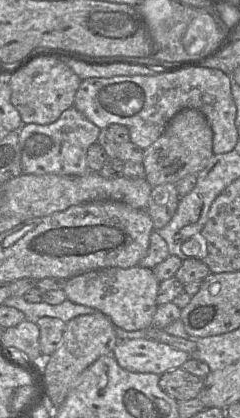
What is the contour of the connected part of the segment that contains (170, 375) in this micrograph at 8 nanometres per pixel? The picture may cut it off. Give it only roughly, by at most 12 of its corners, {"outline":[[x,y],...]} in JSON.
{"outline":[[176,368],[159,386],[177,401],[198,397],[203,378]]}

